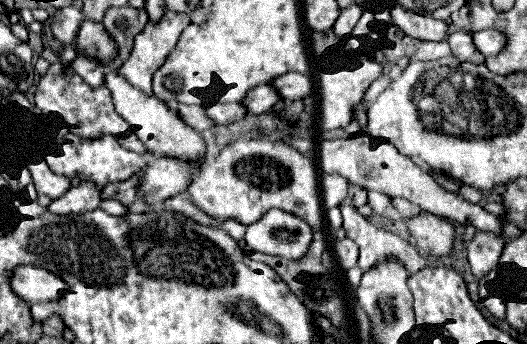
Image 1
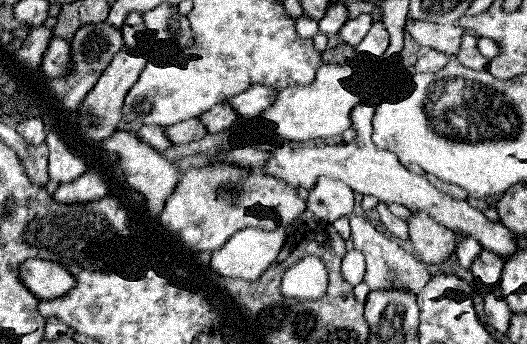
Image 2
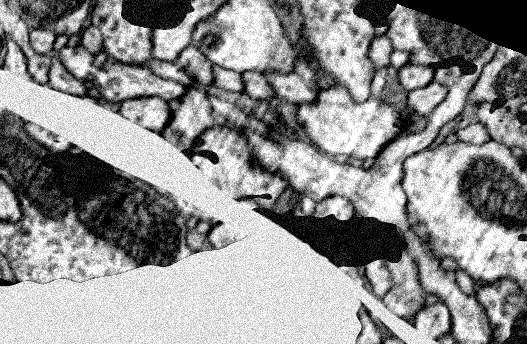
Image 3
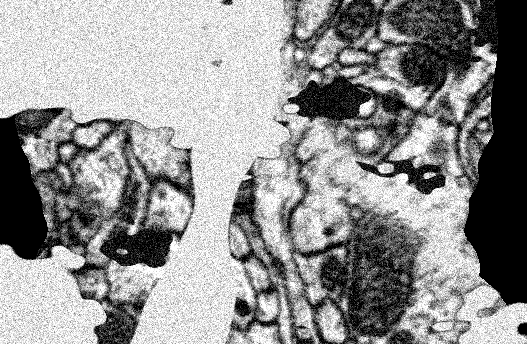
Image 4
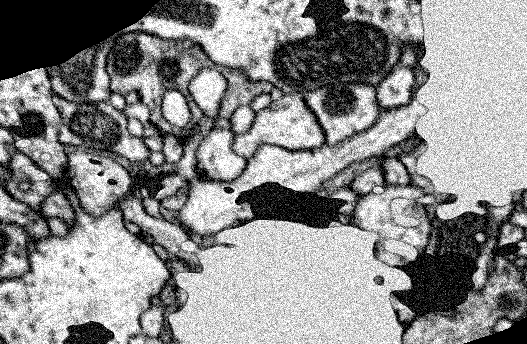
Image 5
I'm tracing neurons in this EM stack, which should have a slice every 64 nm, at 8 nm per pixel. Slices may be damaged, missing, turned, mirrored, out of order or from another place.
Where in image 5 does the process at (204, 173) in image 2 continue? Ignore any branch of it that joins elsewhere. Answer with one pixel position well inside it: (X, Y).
(288, 122)

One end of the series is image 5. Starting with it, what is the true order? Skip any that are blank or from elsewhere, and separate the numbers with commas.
5, 4, 3, 2, 1

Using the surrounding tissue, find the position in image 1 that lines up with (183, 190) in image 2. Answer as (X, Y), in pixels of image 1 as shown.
(217, 170)

